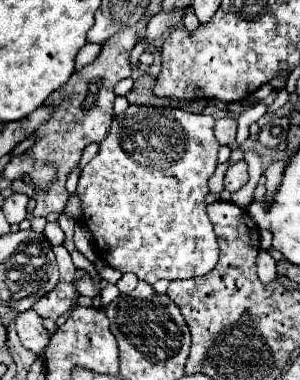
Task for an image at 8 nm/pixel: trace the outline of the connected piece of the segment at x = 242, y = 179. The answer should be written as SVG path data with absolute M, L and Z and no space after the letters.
M236 161L236 163L230 163L228 169L226 169L226 179L224 179L224 185L230 193L238 191L240 187L244 187L248 183L248 165L246 161Z

